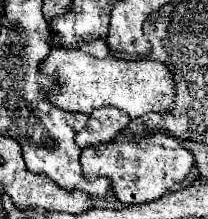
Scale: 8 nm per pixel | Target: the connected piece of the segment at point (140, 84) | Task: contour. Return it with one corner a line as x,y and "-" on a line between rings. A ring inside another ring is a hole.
56,47
48,55
48,59
40,65
40,71
46,75
54,75
58,81
56,93
48,93
54,105
60,105
66,111
92,113
94,109
114,105
130,115
130,119
138,119
146,113
170,113
176,87
172,73
164,63
142,59
142,61
122,61
112,55
104,59
96,59
80,49
62,49

